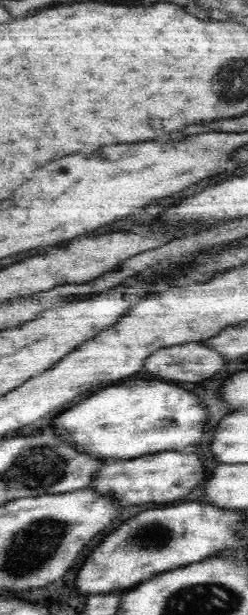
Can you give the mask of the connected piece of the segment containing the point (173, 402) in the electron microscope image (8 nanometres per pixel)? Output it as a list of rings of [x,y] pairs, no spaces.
[[[144,379],[134,381],[130,385],[124,383],[118,387],[93,391],[92,395],[88,395],[84,401],[78,402],[68,411],[60,411],[60,413],[62,415],[52,417],[50,423],[54,423],[54,427],[48,429],[56,429],[56,436],[70,439],[72,443],[78,445],[78,449],[104,461],[129,460],[158,451],[182,449],[192,443],[200,443],[204,437],[208,419],[206,405],[194,393],[180,389],[177,383],[172,381],[144,381]]]

